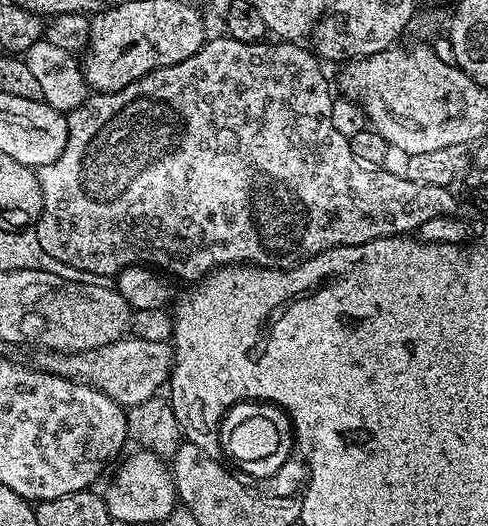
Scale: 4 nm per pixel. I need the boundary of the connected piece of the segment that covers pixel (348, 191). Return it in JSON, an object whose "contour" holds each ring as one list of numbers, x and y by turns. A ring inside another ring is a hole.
{"contour":[[230,37,222,38,208,38,193,57,177,65,151,71,120,91,92,94,80,107,66,112,65,149,55,161,37,171,43,208,33,230,37,241,41,241,41,249,45,249,49,257,57,257,57,261,61,261,68,269,75,270,76,267,79,273,88,271,94,275,115,277,126,267,150,265,164,272,172,271,183,279,198,281,217,267,243,264,276,269,294,267,296,263,320,255,330,247,352,247,390,235,407,237,418,232,419,227,433,217,460,214,459,199,451,187,417,185,417,181,409,181,402,174,394,175,378,166,367,166,353,155,348,136,337,125,333,125,333,92,323,72,324,64,314,50,307,48,306,51,303,45,295,41,246,43]]}

